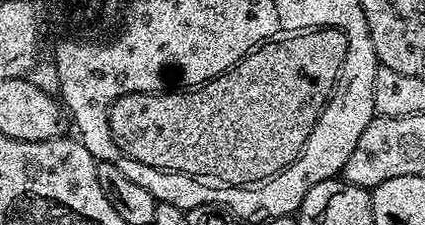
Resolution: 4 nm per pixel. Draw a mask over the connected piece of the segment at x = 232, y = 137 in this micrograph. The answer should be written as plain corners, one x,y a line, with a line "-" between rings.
312,27
306,31
296,32
294,35
283,35
278,39
263,42
254,51
248,53
243,60
238,61
232,69
225,70
224,73
220,73
213,80
206,81
204,85
183,87
178,91
121,95
107,108
109,131
113,135
117,147
121,147
121,151
125,155
129,155
137,163
145,163
145,167
163,169
166,173
188,173
200,179
214,179
219,183
238,185
240,187
262,183
272,177
276,177
282,169
288,169
299,158
299,153
309,139
309,131
313,131
324,105
330,100
331,94
335,92
335,84
339,81
339,72
346,58
347,37
339,29

